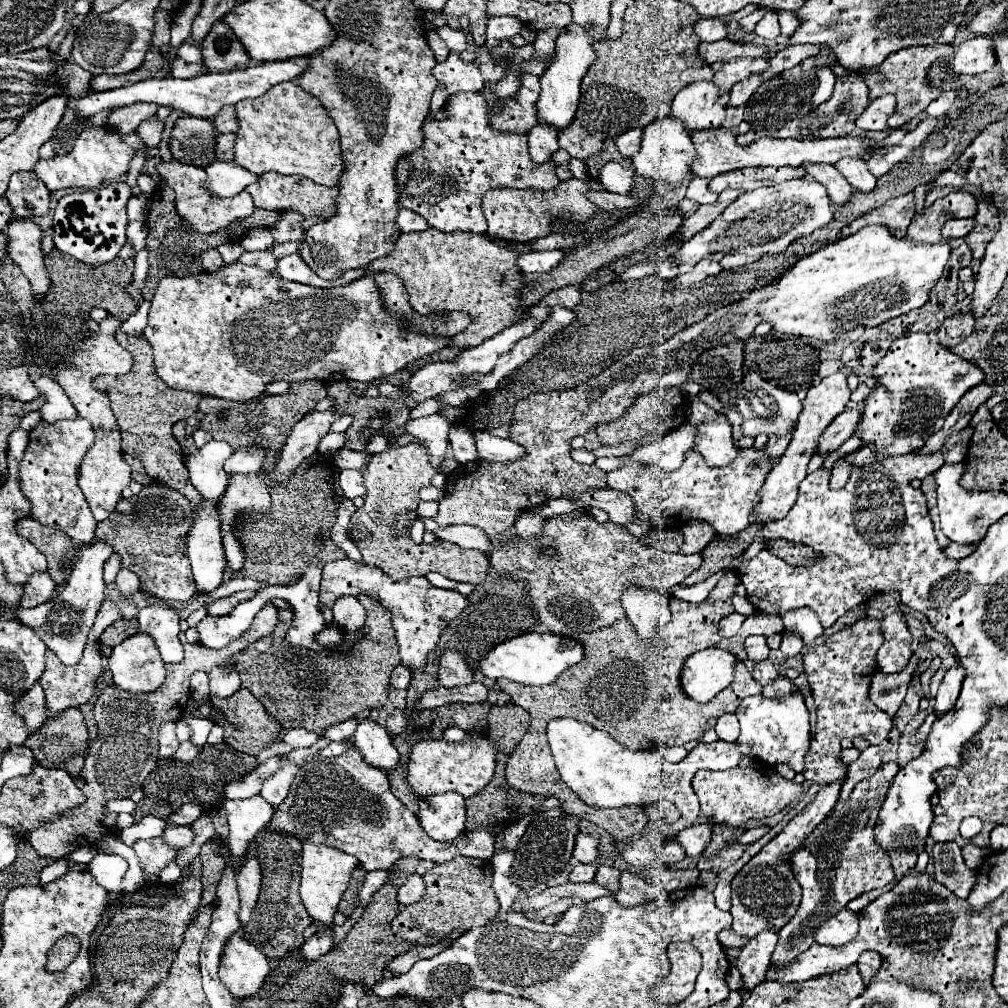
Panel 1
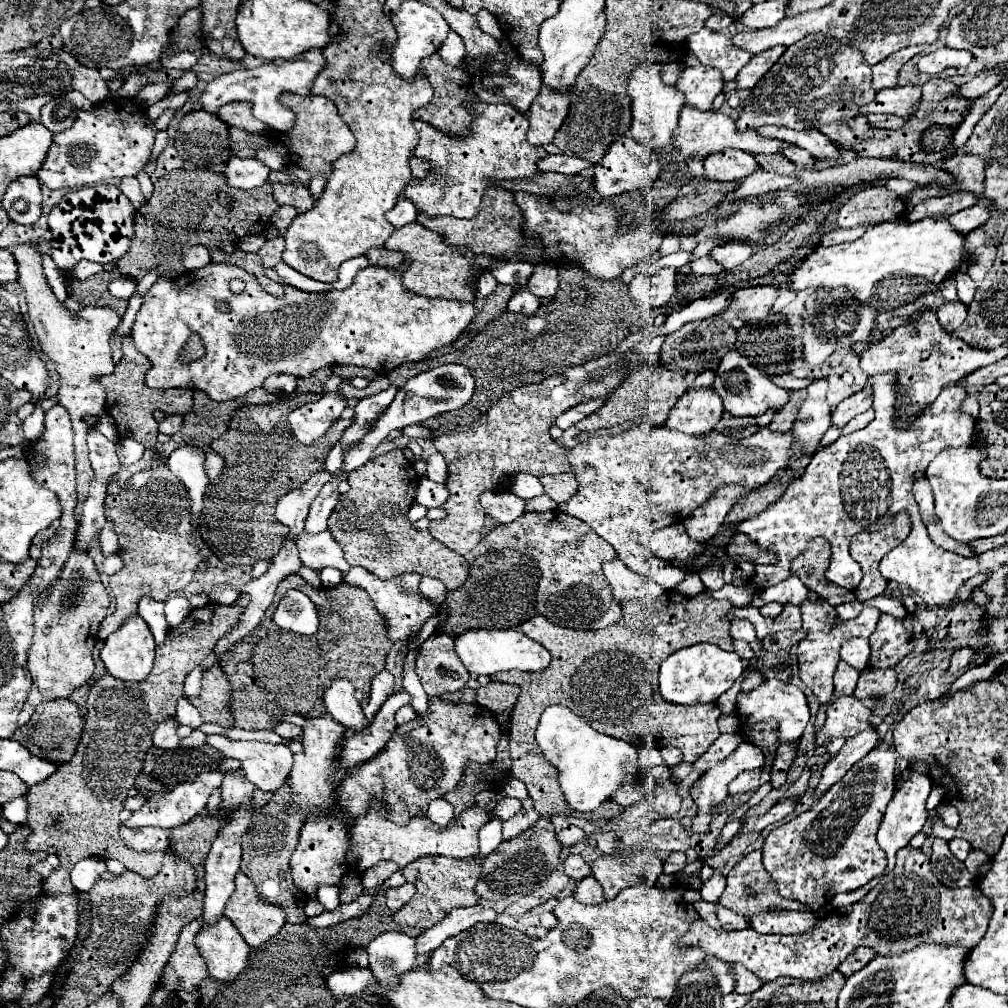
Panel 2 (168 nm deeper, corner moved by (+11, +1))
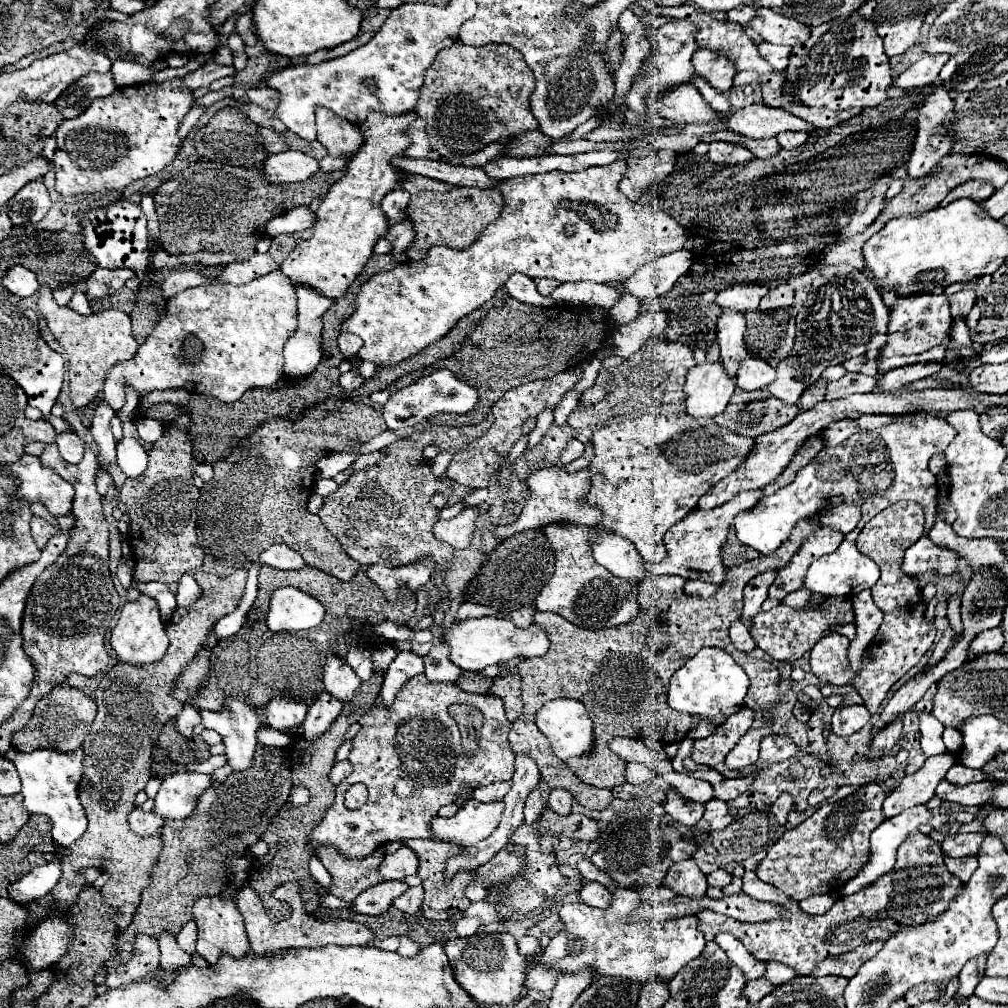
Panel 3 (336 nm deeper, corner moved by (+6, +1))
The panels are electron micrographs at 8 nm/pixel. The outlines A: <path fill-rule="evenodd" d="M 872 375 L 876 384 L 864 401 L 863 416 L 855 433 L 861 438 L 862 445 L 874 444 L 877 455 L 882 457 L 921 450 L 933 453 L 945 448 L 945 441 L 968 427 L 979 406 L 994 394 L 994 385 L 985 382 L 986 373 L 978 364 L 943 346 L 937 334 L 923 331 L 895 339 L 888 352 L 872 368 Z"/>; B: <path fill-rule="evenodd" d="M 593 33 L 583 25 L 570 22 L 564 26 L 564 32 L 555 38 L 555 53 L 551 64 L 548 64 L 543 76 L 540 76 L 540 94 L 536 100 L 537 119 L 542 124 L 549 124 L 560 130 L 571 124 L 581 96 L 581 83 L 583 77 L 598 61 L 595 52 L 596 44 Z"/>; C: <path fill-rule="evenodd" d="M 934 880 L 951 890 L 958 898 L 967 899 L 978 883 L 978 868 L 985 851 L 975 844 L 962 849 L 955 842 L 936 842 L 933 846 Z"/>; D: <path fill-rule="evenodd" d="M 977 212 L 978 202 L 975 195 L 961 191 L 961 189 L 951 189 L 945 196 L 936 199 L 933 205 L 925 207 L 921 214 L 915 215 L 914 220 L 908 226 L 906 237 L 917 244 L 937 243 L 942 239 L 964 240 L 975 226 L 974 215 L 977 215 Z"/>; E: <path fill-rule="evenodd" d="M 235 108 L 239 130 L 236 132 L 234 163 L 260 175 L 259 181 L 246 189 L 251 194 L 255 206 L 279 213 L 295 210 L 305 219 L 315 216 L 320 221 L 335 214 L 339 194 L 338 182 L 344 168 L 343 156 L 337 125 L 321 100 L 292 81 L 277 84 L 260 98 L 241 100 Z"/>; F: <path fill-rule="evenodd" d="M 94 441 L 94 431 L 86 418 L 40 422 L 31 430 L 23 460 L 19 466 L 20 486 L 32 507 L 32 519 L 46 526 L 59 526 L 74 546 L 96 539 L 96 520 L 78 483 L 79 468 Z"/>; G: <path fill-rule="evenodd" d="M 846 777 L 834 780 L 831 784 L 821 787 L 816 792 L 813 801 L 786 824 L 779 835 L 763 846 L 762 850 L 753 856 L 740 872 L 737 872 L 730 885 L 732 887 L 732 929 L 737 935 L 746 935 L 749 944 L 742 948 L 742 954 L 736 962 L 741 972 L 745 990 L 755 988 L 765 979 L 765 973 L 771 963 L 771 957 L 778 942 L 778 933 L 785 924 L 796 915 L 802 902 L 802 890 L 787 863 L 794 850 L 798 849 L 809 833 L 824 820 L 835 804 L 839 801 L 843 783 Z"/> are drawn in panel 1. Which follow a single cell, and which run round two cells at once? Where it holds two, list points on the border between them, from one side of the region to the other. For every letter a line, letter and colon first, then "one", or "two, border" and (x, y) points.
A: two, border (984, 381), (973, 385), (962, 395), (944, 417), (940, 428), (921, 446), (922, 449)
B: one
C: two, border (962, 849), (961, 854), (964, 863), (976, 871)
D: two, border (973, 217), (949, 219), (940, 229), (942, 238)
E: two, border (260, 175), (271, 170), (285, 174), (300, 174), (322, 185), (337, 187)
F: one
G: two, border (777, 933), (769, 929), (763, 929), (750, 939)

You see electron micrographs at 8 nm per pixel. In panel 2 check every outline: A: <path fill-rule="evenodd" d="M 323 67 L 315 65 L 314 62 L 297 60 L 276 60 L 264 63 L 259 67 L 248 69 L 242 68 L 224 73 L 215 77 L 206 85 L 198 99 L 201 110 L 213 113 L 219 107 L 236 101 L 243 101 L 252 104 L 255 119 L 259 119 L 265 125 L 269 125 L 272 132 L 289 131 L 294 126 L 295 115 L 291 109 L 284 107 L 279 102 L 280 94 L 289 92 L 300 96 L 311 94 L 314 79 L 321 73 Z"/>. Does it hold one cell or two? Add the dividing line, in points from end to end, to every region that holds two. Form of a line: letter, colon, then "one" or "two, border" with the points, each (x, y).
A: one

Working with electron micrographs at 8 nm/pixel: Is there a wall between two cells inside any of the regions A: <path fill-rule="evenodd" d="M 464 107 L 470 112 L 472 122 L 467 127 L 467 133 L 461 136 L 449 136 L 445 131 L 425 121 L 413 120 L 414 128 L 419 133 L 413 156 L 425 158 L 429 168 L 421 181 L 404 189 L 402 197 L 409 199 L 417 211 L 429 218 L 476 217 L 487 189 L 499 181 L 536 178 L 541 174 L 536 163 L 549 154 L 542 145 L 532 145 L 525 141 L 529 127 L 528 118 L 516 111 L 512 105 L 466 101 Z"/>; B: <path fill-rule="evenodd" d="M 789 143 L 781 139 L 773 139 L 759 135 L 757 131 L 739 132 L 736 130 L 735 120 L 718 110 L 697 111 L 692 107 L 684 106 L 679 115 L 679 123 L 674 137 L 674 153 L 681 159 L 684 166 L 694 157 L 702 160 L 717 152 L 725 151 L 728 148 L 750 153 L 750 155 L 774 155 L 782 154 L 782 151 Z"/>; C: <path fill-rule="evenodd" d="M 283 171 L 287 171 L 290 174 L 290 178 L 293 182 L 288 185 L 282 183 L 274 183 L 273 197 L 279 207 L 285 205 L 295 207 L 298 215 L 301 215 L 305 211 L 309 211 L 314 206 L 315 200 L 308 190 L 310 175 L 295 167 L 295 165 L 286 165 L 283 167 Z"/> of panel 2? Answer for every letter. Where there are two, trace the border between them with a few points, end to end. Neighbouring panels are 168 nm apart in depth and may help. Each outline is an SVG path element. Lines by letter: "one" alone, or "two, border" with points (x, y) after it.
A: one
B: one
C: one

